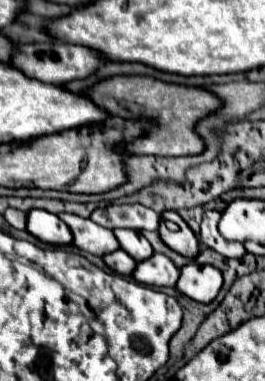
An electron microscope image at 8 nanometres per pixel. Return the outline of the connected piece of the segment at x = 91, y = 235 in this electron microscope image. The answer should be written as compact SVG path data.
M59 213L59 217L71 229L73 245L79 247L81 251L101 257L101 255L107 255L107 253L119 249L119 241L111 229L105 229L105 227L93 223L91 219L83 219L83 217L71 215L71 213Z

